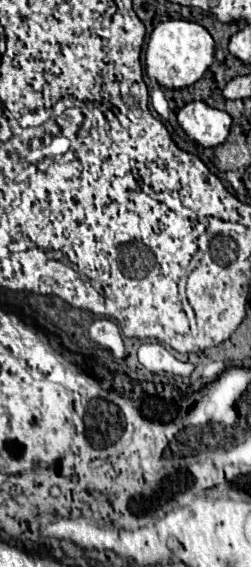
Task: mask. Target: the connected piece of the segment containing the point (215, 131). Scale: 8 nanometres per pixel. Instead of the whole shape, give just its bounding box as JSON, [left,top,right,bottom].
[178,100,230,146]

